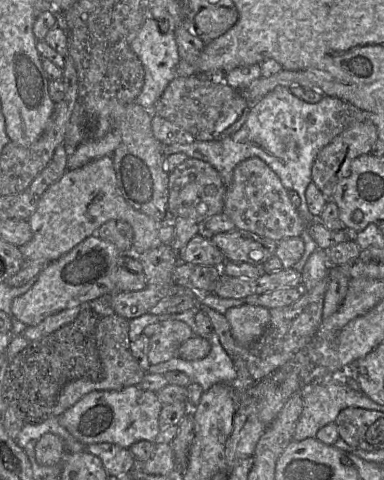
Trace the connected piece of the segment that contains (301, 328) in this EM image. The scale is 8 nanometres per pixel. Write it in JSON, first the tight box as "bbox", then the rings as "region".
{"bbox":[199,275,329,384],"region":[[[329,275],[311,290],[304,291],[301,297],[293,304],[269,309],[270,321],[264,333],[257,341],[246,347],[239,345],[233,338],[230,324],[225,315],[201,304],[199,310],[210,318],[213,331],[217,334],[220,344],[233,361],[236,359],[245,361],[253,384],[291,360],[313,339],[323,319],[324,298],[328,282]]]}

